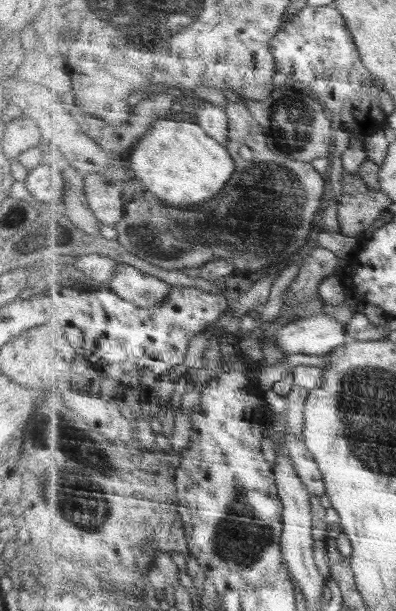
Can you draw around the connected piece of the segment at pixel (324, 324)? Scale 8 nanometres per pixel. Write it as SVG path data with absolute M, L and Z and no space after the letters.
M328 313L300 319L276 332L276 344L288 355L328 354L351 340L346 326Z

